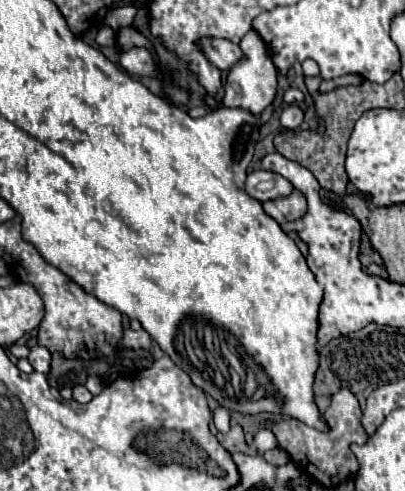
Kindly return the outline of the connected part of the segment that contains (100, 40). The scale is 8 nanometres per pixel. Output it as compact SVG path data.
M103 24L103 26L99 28L99 34L97 34L95 42L97 42L99 46L115 46L115 32L113 32L113 28L107 26L107 24Z

